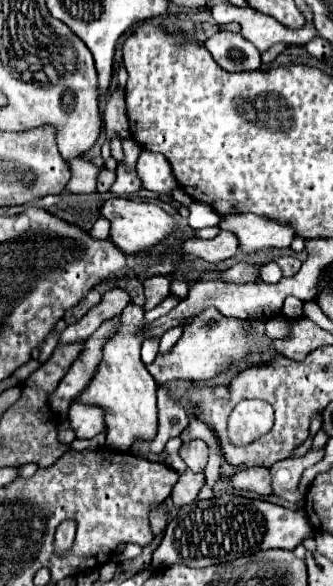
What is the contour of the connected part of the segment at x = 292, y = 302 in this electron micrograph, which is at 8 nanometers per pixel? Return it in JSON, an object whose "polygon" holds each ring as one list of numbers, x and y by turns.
{"polygon":[[289,296,289,298,285,300,285,306,283,306,281,312,283,312,287,318,299,318,299,316,303,314,303,302,301,302,299,298]]}

